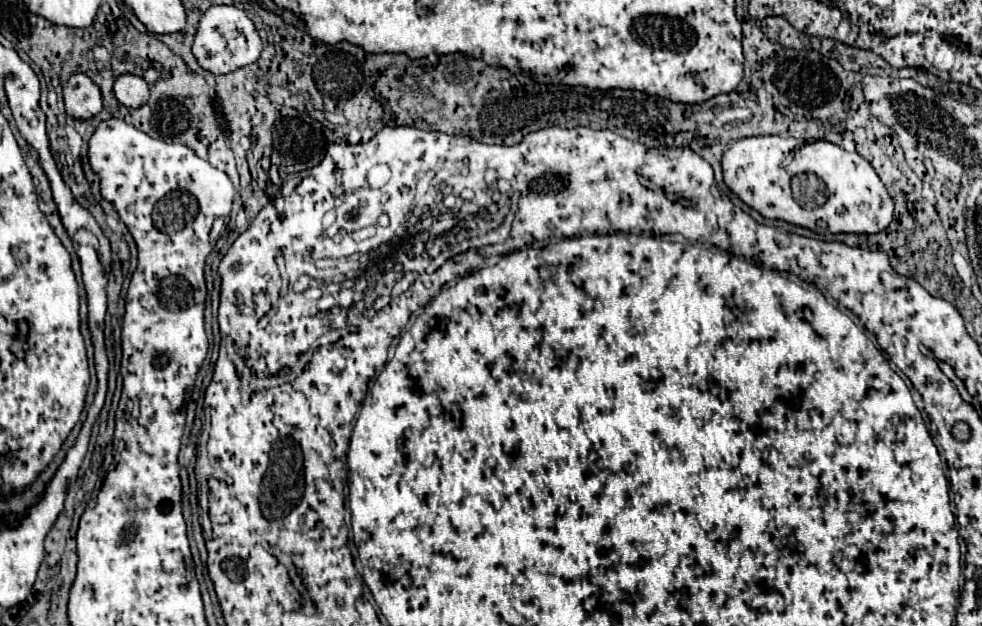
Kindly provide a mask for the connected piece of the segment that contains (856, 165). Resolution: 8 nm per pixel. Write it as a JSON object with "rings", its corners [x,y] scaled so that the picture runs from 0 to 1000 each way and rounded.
{"rings":[[[756,220],[737,240],[735,272],[739,297],[784,351],[798,351],[825,367],[837,351],[845,374],[892,374],[908,355],[910,323],[886,259],[843,224],[813,233],[811,220]]]}

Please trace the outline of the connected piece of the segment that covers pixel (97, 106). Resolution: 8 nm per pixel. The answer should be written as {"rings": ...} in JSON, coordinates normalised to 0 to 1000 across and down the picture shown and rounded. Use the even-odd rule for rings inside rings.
{"rings":[[[73,118],[65,134],[65,166],[69,185],[94,188],[104,176],[102,141],[88,118]]]}

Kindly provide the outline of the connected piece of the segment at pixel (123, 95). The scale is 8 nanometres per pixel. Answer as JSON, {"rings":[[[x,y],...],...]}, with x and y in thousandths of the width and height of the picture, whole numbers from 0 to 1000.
{"rings":[[[138,118],[120,121],[116,131],[116,150],[118,150],[120,163],[126,166],[128,173],[141,173],[141,169],[149,166],[149,160],[153,157],[149,128]]]}

